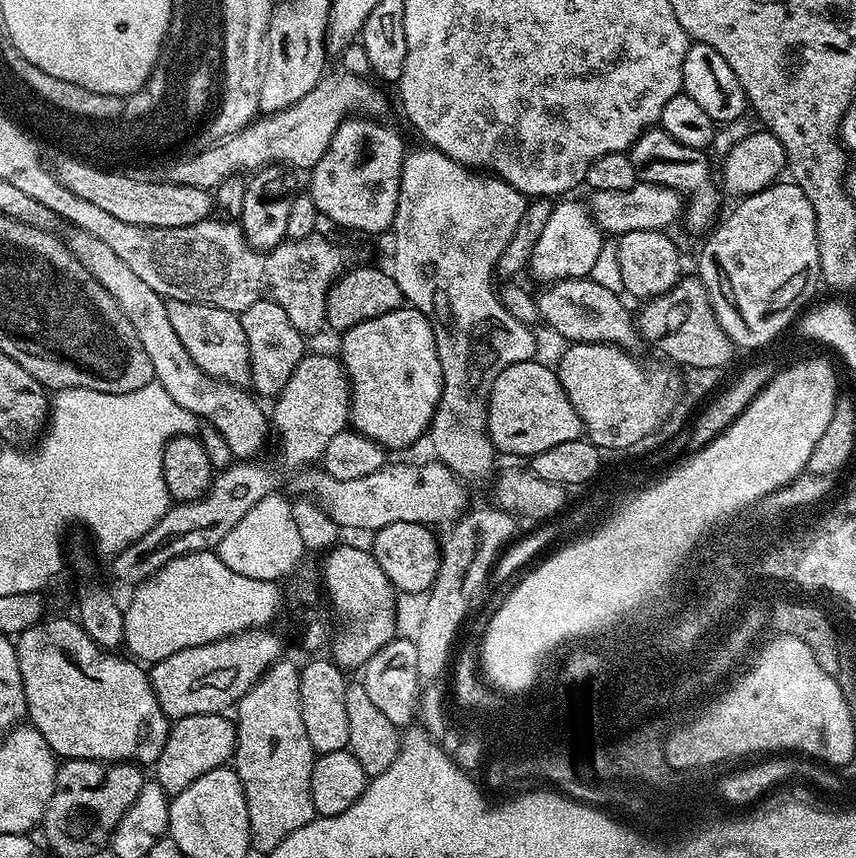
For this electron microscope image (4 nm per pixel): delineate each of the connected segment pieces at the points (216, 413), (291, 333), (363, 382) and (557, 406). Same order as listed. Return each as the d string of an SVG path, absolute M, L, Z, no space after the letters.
M79 230L69 233L66 236L68 249L78 258L78 262L82 262L82 266L90 270L90 274L94 274L94 278L98 278L98 282L102 282L102 286L106 286L106 290L110 290L110 294L114 294L126 318L130 318L138 334L138 342L142 342L150 357L150 366L154 366L155 383L162 385L166 394L170 394L170 398L174 398L182 410L190 410L190 414L224 435L236 458L255 457L264 439L270 436L270 416L265 409L263 412L256 405L257 397L241 385L216 380L199 368L194 358L186 354L186 346L182 346L178 334L174 334L174 326L170 326L164 297L150 290L150 286L146 286L146 282L142 282L142 278L138 278L138 274L134 274L134 270L130 270L130 266L126 266L126 262L122 262L122 258L118 258L118 254L114 254L106 242L102 242L102 238L94 238L94 234Z
M272 300L254 302L245 312L239 313L239 317L250 354L251 387L261 397L264 395L275 398L284 389L286 382L290 382L290 374L294 374L294 366L298 366L298 362L306 354L305 337L296 329L294 322L286 318L286 310L282 310L282 306L278 306Z
M401 306L382 314L378 318L370 318L366 322L358 322L352 328L343 329L340 340L340 352L338 359L344 366L344 372L348 376L348 382L352 389L352 402L350 405L350 424L355 431L361 432L366 438L370 438L381 448L391 450L391 448L408 448L415 440L425 439L426 433L432 427L432 419L436 413L436 407L442 394L442 366L438 362L438 350L434 342L434 330L430 322L423 316L417 308L411 306Z
M539 359L523 360L506 366L494 378L492 389L488 395L488 415L486 427L488 437L497 453L509 452L512 456L537 456L542 450L550 450L550 446L558 446L558 442L570 442L581 439L584 424L578 418L574 406L570 406L570 398L566 398L566 390L562 390L560 379L551 367L539 364Z

